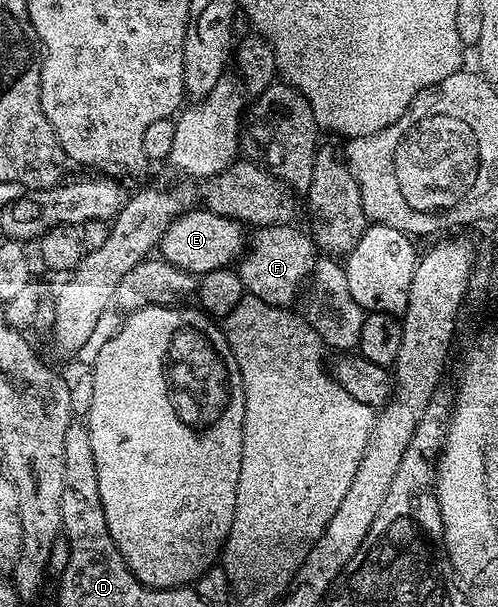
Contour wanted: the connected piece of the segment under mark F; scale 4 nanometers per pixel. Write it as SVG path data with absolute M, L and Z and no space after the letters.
M272 223L267 227L258 227L251 239L249 236L248 250L236 263L247 296L273 307L289 308L298 290L300 295L314 269L316 244L307 232L305 235L300 228L294 226L290 223Z

